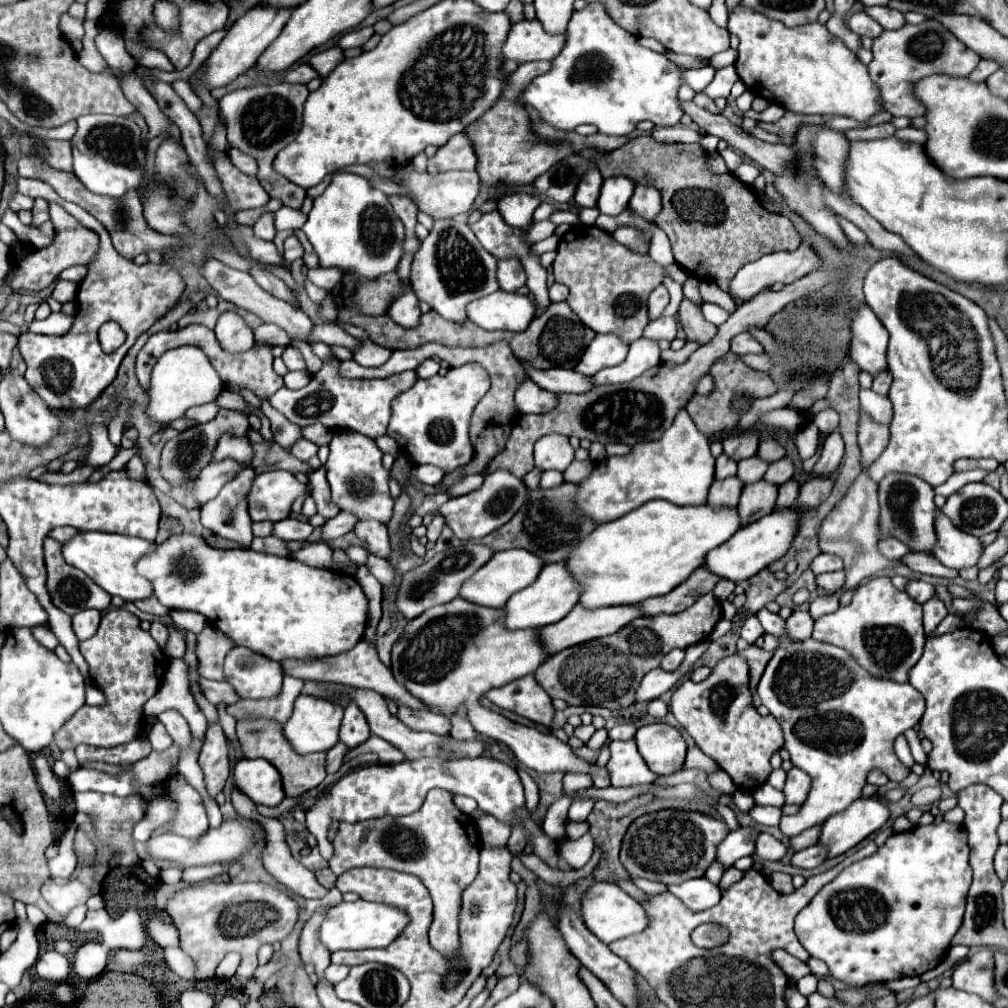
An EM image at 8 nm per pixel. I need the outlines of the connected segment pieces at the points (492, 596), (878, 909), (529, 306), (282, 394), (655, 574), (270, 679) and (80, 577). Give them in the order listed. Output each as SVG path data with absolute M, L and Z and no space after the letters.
M513 548L513 550L495 552L487 564L483 564L467 582L463 582L459 596L463 596L463 600L467 600L467 602L475 602L477 606L503 608L503 604L509 600L511 594L515 594L515 592L523 590L525 586L529 586L531 582L535 582L541 568L543 568L543 562L527 550Z
M957 824L917 826L887 838L871 856L845 868L833 882L825 884L817 896L795 918L795 934L803 948L827 964L831 978L847 986L889 982L903 976L921 976L943 962L951 938L961 926L967 890L971 886L967 832Z
M497 290L467 306L471 322L485 330L523 332L535 318L535 304L521 294Z
M337 358L323 362L321 370L311 376L311 382L305 388L277 390L269 398L271 406L299 426L311 426L321 422L327 430L349 428L369 438L385 436L391 420L391 402L397 398L397 394L401 394L403 390L415 384L417 372L409 370L409 372L393 374L383 380L359 380L359 378L343 378L339 374L339 364L341 362Z
M651 500L635 508L635 512L617 518L615 522L599 524L587 538L583 538L583 542L579 542L577 550L571 550L565 564L567 570L573 574L573 578L577 580L577 586L581 590L579 604L585 610L595 610L603 606L635 606L647 598L663 596L671 592L695 568L703 564L707 550L713 550L715 546L727 542L739 528L741 524L739 524L737 508L713 510L707 504L675 506L667 500Z
M235 646L225 656L225 680L241 698L275 698L283 686L283 672L279 662Z
M47 536L43 550L45 550L45 566L47 566L47 590L51 594L51 602L59 610L73 616L73 614L87 610L87 608L95 608L99 612L105 612L111 606L111 596L103 588L99 588L81 570L75 570L75 566L67 566L67 562L63 562L63 542Z

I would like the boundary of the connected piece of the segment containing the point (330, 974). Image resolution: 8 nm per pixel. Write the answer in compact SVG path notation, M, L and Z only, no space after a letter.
M331 964L323 974L325 974L327 982L335 984L335 982L341 982L341 980L349 974L349 966L337 966L337 964Z

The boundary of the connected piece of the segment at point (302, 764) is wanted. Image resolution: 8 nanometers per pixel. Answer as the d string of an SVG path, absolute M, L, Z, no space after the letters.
M269 720L237 722L237 738L241 742L241 750L243 750L245 758L265 758L279 770L281 780L283 780L285 796L289 796L289 798L299 798L305 792L317 788L327 776L325 766L323 766L325 754L323 752L315 752L315 754L307 754L307 756L295 754L295 750L287 744L287 740L281 732L281 726L275 724L275 722L269 722Z

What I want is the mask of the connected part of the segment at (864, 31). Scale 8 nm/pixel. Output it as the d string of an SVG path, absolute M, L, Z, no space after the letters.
M865 10L851 14L847 26L859 36L869 36L869 38L879 38L879 34L883 32L883 26L877 20L873 20Z

